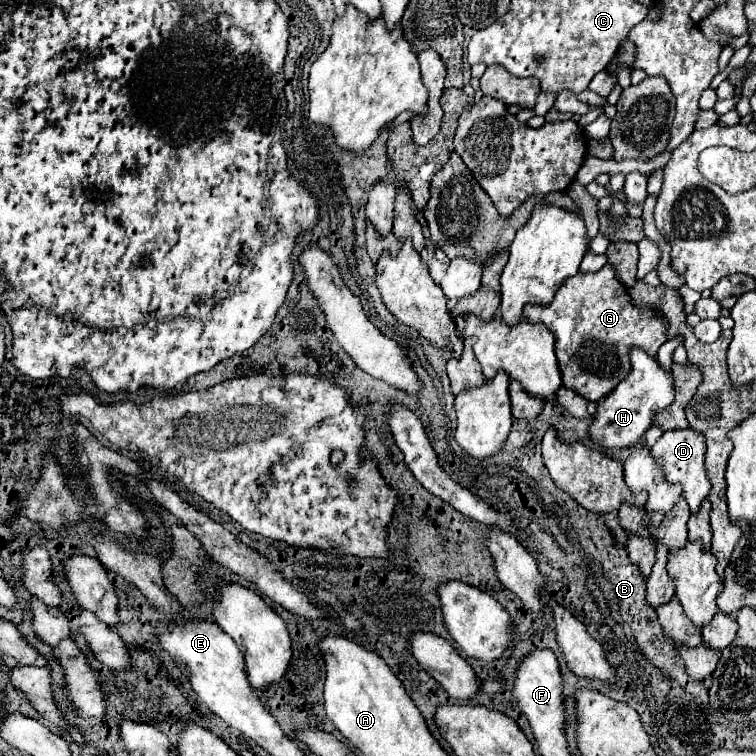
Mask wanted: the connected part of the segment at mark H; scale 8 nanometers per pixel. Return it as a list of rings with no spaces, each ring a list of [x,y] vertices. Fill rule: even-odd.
[[[632,349],[630,361],[630,375],[612,391],[612,395],[604,397],[598,403],[598,411],[590,427],[590,437],[604,449],[622,449],[636,445],[652,425],[652,417],[660,409],[666,409],[674,397],[672,375],[666,373],[654,357],[648,357],[642,349]]]

